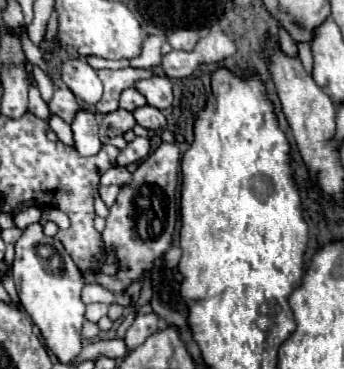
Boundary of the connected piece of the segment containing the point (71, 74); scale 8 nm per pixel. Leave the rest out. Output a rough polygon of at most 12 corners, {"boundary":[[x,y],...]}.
{"boundary":[[86,59],[66,61],[60,73],[70,91],[94,107],[102,81]]}

